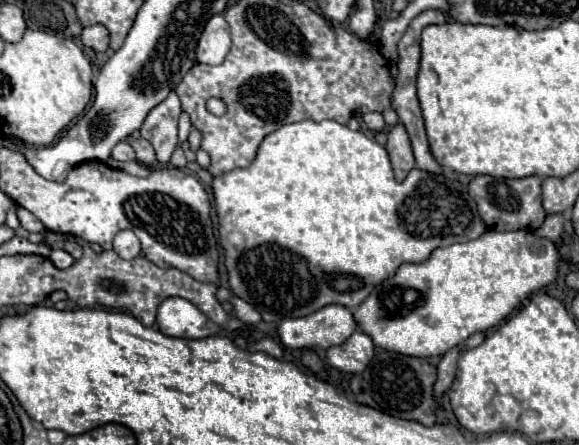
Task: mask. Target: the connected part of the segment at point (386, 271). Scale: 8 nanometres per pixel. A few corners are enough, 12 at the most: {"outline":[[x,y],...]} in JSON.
{"outline":[[300,121],[212,183],[264,321],[350,311],[486,231],[452,171],[396,181]]}

